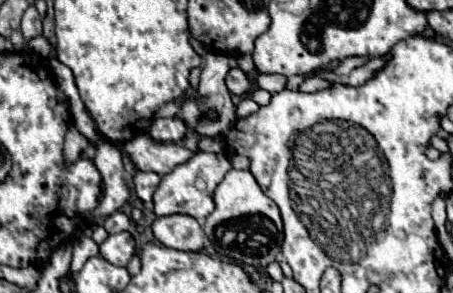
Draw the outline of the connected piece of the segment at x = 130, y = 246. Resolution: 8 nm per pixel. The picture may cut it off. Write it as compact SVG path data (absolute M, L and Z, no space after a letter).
M118 232L110 234L102 244L100 244L100 256L108 260L114 266L126 266L136 250L134 238L130 232Z

